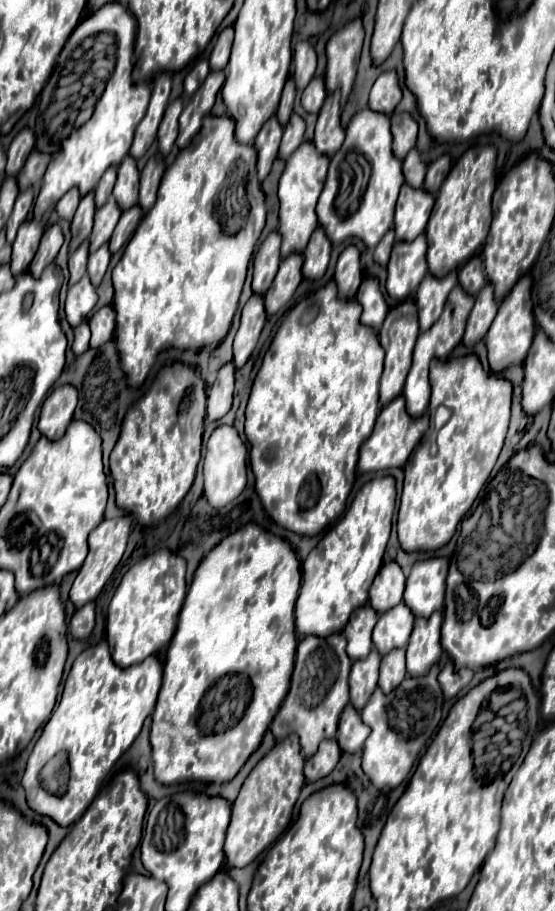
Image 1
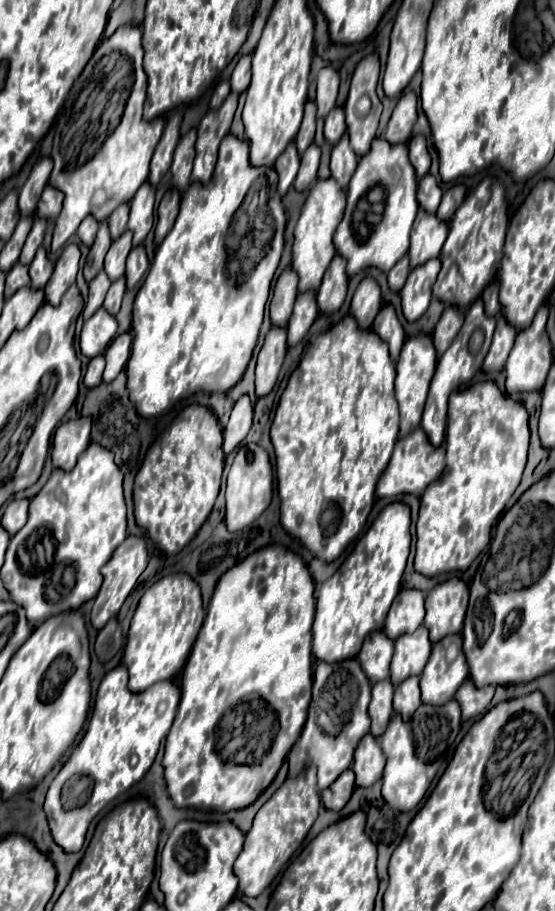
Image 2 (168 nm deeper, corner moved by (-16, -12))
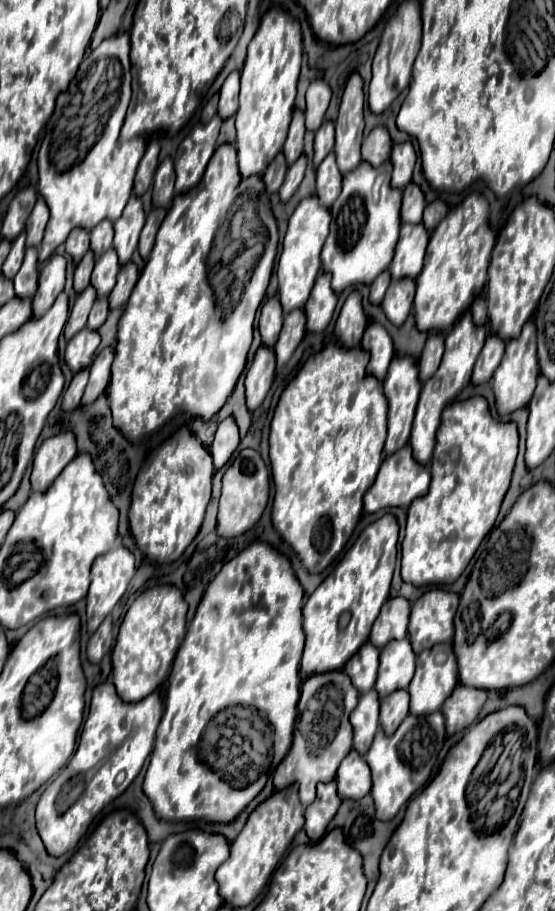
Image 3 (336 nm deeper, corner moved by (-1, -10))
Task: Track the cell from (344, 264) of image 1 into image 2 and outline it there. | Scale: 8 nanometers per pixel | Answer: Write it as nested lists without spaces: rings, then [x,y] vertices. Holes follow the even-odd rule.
[[[366,277],[354,297],[352,297],[352,307],[350,313],[352,317],[358,321],[358,327],[364,331],[372,329],[372,321],[378,315],[378,311],[382,309],[382,297],[380,297],[380,287],[372,277]]]

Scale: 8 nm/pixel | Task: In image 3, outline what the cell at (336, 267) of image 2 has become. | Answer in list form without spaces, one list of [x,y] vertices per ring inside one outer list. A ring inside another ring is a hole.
[[[321,273],[315,281],[313,293],[309,295],[309,301],[305,303],[307,331],[311,333],[323,331],[331,321],[335,305],[337,305],[337,295],[329,285],[329,273]]]

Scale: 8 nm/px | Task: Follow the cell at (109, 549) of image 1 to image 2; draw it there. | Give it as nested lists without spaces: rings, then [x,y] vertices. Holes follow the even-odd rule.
[[[128,537],[112,555],[112,559],[102,567],[102,577],[104,577],[104,583],[100,587],[100,593],[98,597],[94,599],[94,607],[92,607],[92,625],[96,629],[102,629],[108,619],[116,617],[122,603],[126,601],[126,597],[130,595],[130,591],[134,589],[138,577],[142,575],[142,571],[146,569],[148,565],[148,551],[146,551],[146,541],[142,537]]]

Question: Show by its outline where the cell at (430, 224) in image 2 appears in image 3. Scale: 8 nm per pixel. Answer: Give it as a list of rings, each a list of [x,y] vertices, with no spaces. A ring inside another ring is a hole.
[[[423,223],[401,225],[401,237],[395,247],[395,257],[389,265],[391,277],[417,277],[419,271],[423,269],[423,259],[425,259],[425,249],[429,243],[429,231],[423,227]]]

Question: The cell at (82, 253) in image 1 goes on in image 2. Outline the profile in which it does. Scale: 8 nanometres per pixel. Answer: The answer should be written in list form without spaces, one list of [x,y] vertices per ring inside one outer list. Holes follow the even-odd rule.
[[[102,271],[92,283],[90,283],[90,297],[88,297],[88,303],[86,303],[86,309],[84,309],[84,319],[90,319],[104,303],[104,295],[108,293],[108,287],[110,287],[110,279],[108,275]]]

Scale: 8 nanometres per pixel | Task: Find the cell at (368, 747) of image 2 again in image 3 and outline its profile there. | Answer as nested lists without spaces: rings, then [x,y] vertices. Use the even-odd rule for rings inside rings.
[[[355,749],[349,751],[349,755],[341,761],[337,769],[337,783],[341,799],[361,799],[371,789],[371,769],[363,755],[359,755]]]

